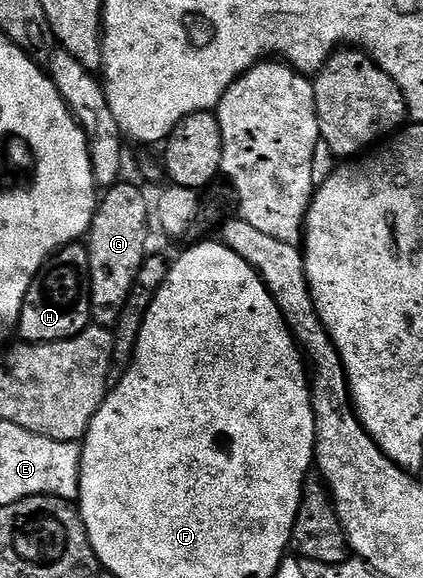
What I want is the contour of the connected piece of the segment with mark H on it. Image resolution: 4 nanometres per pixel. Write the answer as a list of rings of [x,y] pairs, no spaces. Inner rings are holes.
[[[81,242],[70,243],[54,252],[30,283],[16,331],[27,343],[51,343],[64,341],[91,326],[91,323],[88,253]]]

